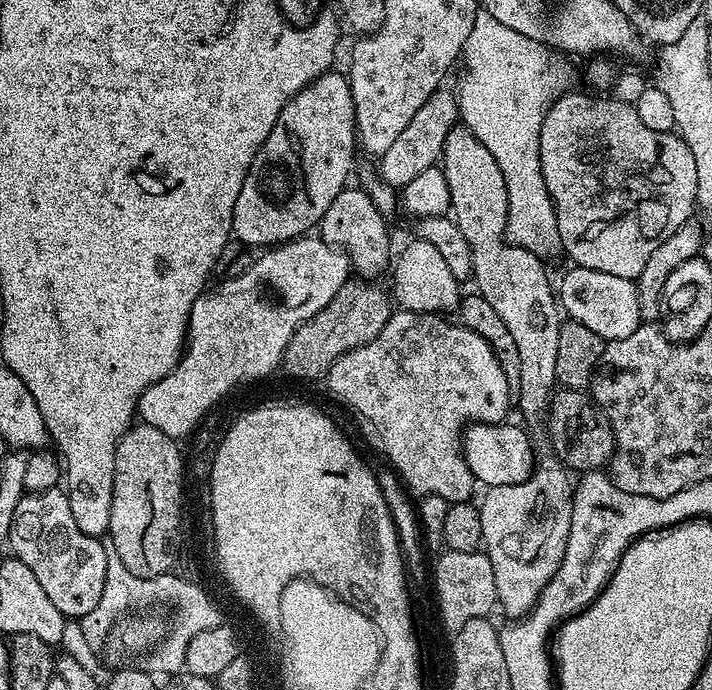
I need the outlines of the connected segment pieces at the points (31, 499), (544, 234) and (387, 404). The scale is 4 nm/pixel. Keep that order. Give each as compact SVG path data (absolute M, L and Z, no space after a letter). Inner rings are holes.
M59 487L21 496L8 531L8 544L16 551L15 559L34 570L34 578L38 578L50 602L66 618L82 617L98 606L106 583L104 543L103 539L81 530L70 510L67 491Z
M477 11L474 26L470 30L470 38L466 38L466 46L462 53L464 64L464 81L458 91L460 120L463 127L469 128L494 154L494 162L498 162L498 170L506 178L506 194L508 195L508 217L506 218L505 237L510 244L524 248L541 258L548 258L552 251L557 251L556 207L548 193L548 187L542 174L540 161L540 135L544 115L558 97L573 87L572 68L568 65L569 57L561 54L547 44L534 38L526 38L526 34L518 34L518 30L510 30L510 26L502 26L498 18L486 11Z
M396 310L393 311L391 318L386 322L386 326L382 326L382 330L378 330L376 338L362 346L358 346L354 350L350 350L346 354L342 354L332 363L326 377L326 383L328 383L329 390L360 419L360 432L364 435L365 442L374 451L381 452L389 460L390 463L388 464L391 465L396 475L412 492L413 490L420 492L421 497L437 496L438 498L446 498L449 504L463 504L473 499L472 487L474 487L474 481L472 471L470 466L466 466L464 454L461 452L462 433L470 422L498 424L509 419L508 403L510 403L510 397L506 374L502 374L502 366L498 362L494 350L486 342L486 338L474 334L474 330L464 327L460 322L451 324L448 318L434 312Z

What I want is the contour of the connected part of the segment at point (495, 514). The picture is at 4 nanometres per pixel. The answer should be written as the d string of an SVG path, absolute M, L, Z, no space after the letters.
M548 454L541 464L539 461L533 467L532 476L526 478L526 482L494 486L488 488L485 493L484 501L479 501L478 507L482 518L483 547L490 558L490 566L494 566L496 599L499 607L504 607L508 618L523 618L541 603L544 587L551 582L554 574L562 566L572 521L574 480L569 469L565 468L555 455Z

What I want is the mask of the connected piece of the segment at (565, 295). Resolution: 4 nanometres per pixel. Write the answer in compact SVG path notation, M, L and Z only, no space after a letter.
M579 266L569 269L561 278L560 284L558 280L558 303L567 319L582 322L582 326L594 330L594 334L598 334L605 342L630 338L630 334L640 328L642 321L636 281Z

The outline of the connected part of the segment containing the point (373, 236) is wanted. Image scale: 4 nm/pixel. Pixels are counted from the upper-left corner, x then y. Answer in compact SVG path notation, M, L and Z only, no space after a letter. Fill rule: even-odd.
M345 186L330 202L326 214L322 214L318 225L319 239L324 240L332 247L340 249L348 256L351 271L357 277L372 282L380 275L387 273L390 268L390 256L388 260L388 224L389 221L374 206L371 194L363 187L352 188Z

